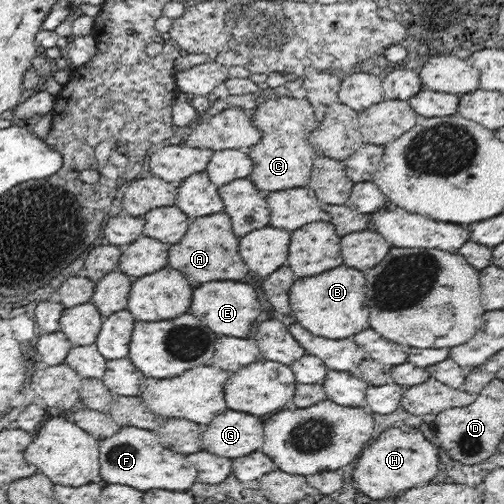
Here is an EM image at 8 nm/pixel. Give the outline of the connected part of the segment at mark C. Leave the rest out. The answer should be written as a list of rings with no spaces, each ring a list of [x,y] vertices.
[[[274,97],[262,104],[253,105],[252,113],[254,125],[262,131],[262,135],[261,139],[247,150],[253,161],[249,179],[258,190],[266,194],[306,187],[315,157],[318,156],[318,152],[309,141],[309,135],[320,124],[308,99]]]

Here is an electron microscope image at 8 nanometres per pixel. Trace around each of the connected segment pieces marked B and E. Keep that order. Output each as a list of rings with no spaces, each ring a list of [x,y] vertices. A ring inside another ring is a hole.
[[[338,266],[318,276],[296,279],[290,289],[291,316],[308,332],[327,339],[352,338],[370,328],[370,307],[364,296],[364,274],[360,270]]]
[[[206,282],[194,290],[190,312],[198,316],[212,332],[218,336],[247,338],[256,326],[260,312],[254,308],[258,304],[258,294],[250,284],[242,282]]]

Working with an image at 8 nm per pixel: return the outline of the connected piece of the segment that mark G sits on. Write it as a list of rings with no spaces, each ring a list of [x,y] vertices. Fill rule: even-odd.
[[[228,409],[203,426],[202,448],[228,459],[248,456],[261,450],[263,426],[260,417]]]

